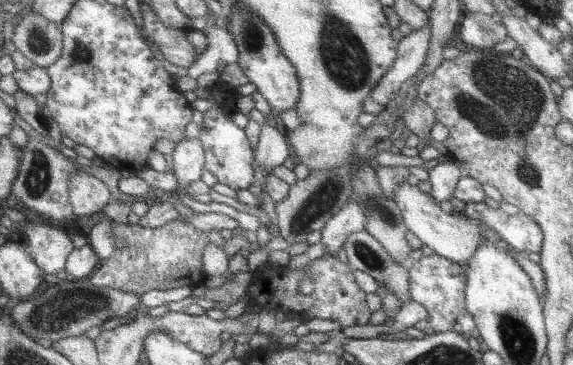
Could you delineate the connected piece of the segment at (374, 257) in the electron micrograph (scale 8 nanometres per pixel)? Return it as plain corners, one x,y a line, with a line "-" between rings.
364,230
350,234
342,247
352,269
367,272
383,283
399,298
401,304
412,302
408,266
397,264
369,232

